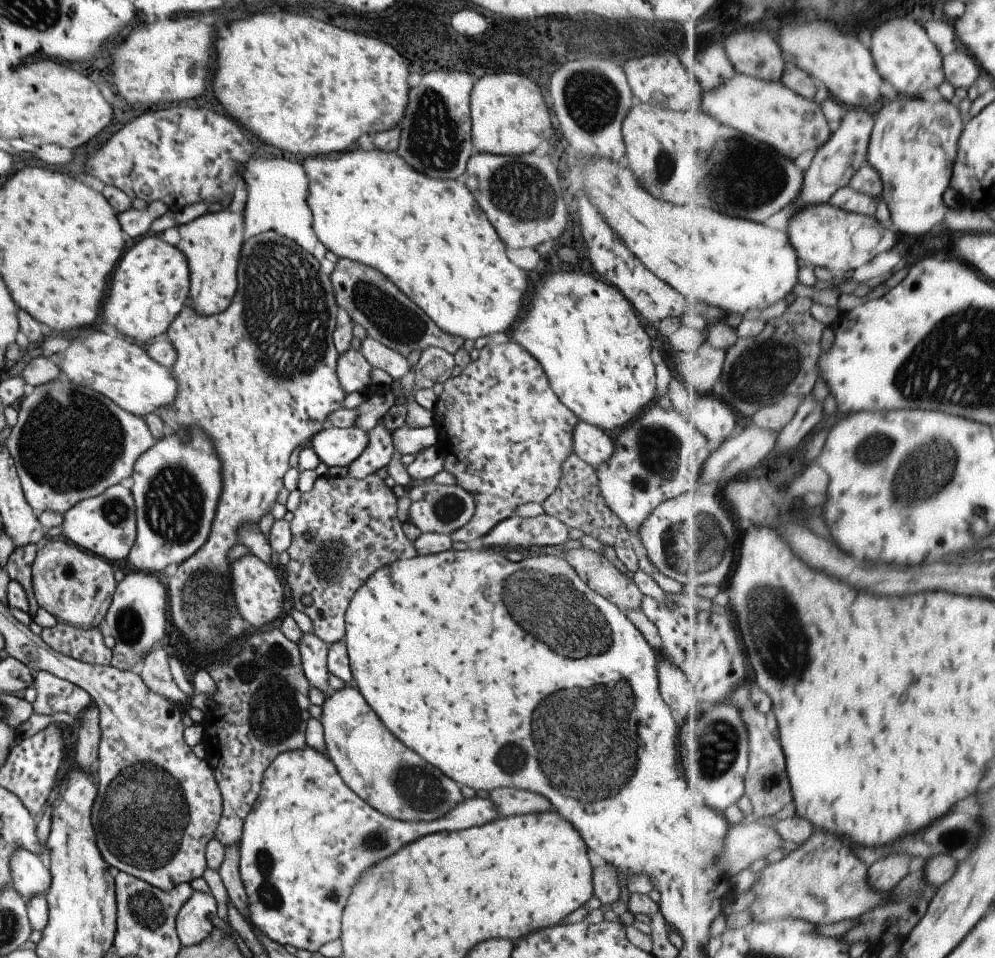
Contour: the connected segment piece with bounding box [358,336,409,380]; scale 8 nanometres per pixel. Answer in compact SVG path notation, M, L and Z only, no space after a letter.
M367 336L360 340L358 351L371 368L386 372L392 380L398 379L409 370L409 364L402 354Z

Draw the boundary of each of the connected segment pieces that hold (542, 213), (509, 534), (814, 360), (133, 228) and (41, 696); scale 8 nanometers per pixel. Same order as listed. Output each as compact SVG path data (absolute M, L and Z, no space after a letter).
M473 153L466 162L464 185L495 228L507 248L531 249L545 240L555 240L567 222L565 202L559 192L555 160L534 153L498 155Z
M513 513L499 521L477 546L511 546L511 548L529 548L529 546L549 546L563 544L568 540L568 527L563 526L554 516L541 513L534 517L523 517Z
M809 311L784 312L780 317L768 320L761 334L751 338L740 338L730 349L727 349L727 362L720 378L718 394L733 409L753 416L761 408L771 406L786 396L796 394L804 399L809 396L820 376L821 336L826 324L819 322Z
M153 201L142 210L127 209L116 213L116 217L126 238L141 238L149 230L157 216L167 214L168 208L161 201Z
M37 671L32 686L36 692L32 709L38 714L65 712L74 716L93 704L85 690L47 671Z

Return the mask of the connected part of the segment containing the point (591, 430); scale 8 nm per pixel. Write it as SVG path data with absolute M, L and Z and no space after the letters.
M577 421L571 433L572 452L595 468L611 456L612 440L600 428L585 421Z

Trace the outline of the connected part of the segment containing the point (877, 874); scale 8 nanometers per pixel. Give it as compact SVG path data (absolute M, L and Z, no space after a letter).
M893 854L882 858L870 866L871 886L879 892L893 891L896 886L911 872L911 856Z

